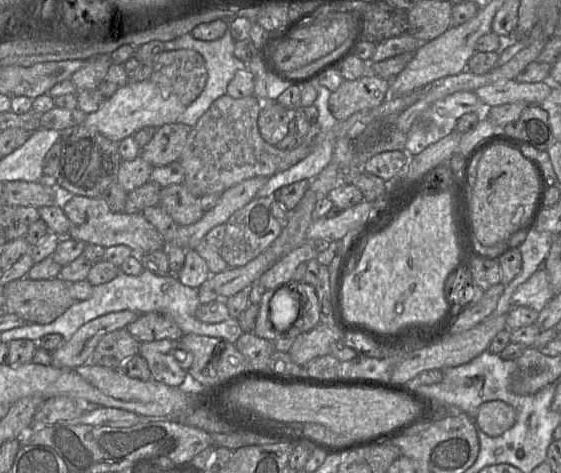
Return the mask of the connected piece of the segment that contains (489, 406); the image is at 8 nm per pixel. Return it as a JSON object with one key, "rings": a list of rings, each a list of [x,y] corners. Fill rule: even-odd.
{"rings":[[[501,400],[482,403],[476,416],[477,426],[490,437],[502,435],[515,424],[515,421],[514,407]]]}

